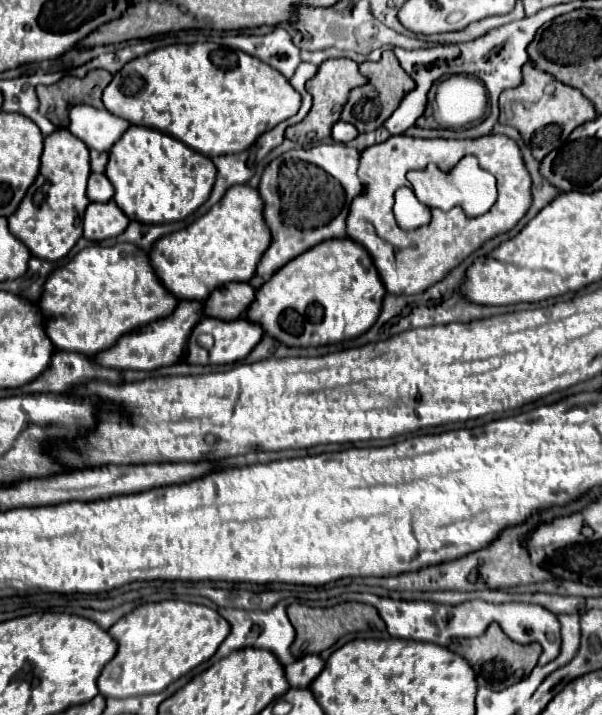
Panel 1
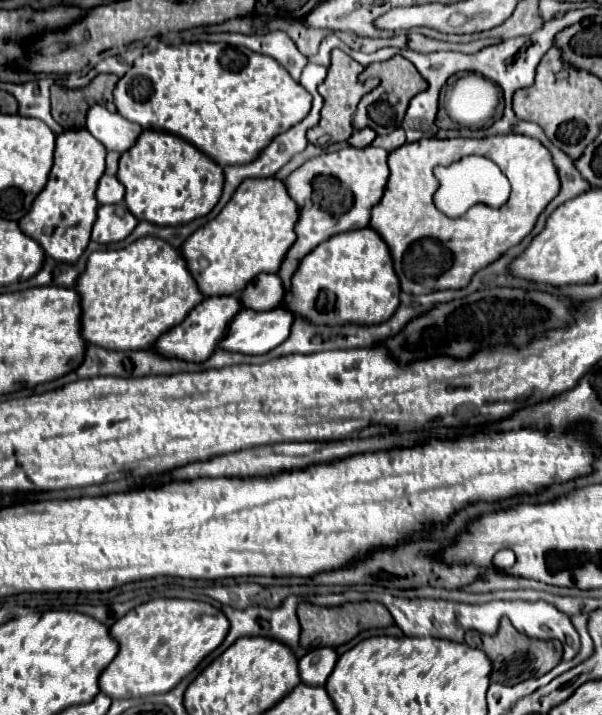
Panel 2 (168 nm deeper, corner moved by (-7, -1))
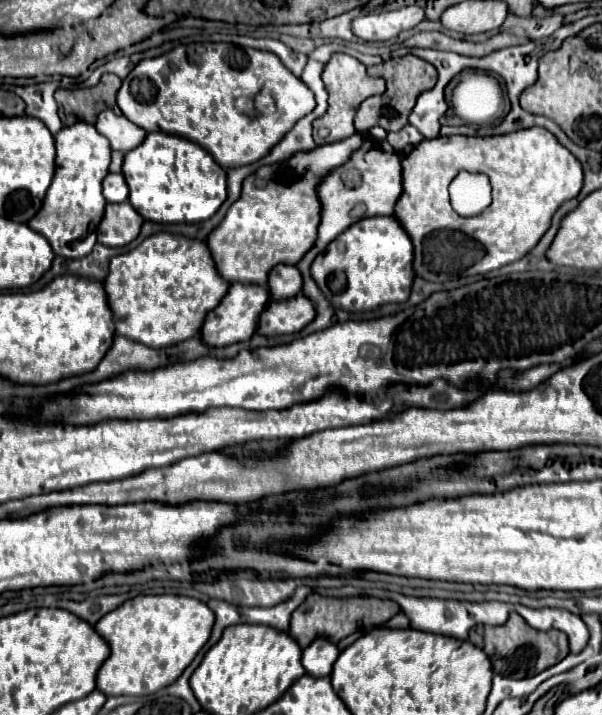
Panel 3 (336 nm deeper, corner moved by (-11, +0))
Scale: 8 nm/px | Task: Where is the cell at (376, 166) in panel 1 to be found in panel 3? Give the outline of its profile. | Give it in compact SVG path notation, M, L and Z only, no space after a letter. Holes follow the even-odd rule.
M543 128L501 136L439 136L425 140L403 158L403 194L395 216L415 246L415 274L429 282L487 274L523 258L547 232L557 208L579 194L583 168L559 140ZM461 172L481 172L491 180L492 202L477 216L459 216L449 202L449 184Z

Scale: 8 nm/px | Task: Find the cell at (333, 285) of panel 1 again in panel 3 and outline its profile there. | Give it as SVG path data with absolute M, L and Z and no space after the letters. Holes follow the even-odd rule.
M371 216L355 222L339 238L335 238L315 258L311 272L319 288L323 290L325 298L335 308L343 308L347 312L363 312L363 310L379 308L387 302L407 302L415 278L415 272L411 268L411 258L413 258L413 242L409 234L405 234L405 228L399 224L399 220L395 216Z

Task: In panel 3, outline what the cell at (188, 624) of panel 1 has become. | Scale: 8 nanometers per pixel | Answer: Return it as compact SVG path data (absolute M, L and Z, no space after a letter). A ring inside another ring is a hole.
M135 596L123 602L95 624L111 648L111 656L97 672L97 688L105 696L147 696L169 686L205 646L213 622L213 612L189 596Z

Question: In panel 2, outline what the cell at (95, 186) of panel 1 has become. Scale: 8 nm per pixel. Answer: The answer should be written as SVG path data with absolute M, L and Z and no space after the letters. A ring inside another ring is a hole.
M103 175L103 177L99 179L97 201L99 201L101 205L105 205L105 203L119 203L119 201L123 201L123 195L125 195L125 189L123 189L123 185L117 181L117 177Z

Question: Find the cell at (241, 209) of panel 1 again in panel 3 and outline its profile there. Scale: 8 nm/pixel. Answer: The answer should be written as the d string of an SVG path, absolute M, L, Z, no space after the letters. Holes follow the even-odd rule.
M357 132L345 140L293 154L283 162L261 166L247 176L239 200L233 202L223 222L207 238L207 246L223 278L229 282L263 286L267 284L271 266L297 264L317 240L317 226L321 222L317 186L331 170L343 166L361 142L363 138Z

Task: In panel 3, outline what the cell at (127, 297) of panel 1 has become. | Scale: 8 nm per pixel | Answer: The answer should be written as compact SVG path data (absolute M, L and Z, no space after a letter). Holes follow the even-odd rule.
M169 232L153 234L135 250L115 256L105 278L105 292L121 336L151 348L175 346L197 336L207 312L221 302L229 286L203 240Z

